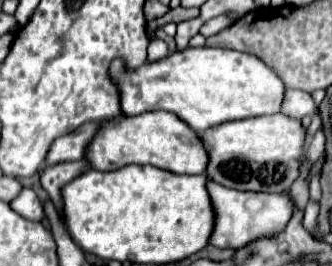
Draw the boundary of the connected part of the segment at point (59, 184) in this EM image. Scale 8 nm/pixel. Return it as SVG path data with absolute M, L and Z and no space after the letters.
M79 159L79 161L63 161L63 163L55 163L51 167L45 167L41 171L41 185L43 189L49 193L51 201L55 203L57 207L57 213L59 213L59 219L63 223L63 195L61 195L61 189L73 181L75 177L91 171L91 163L87 163L87 159Z

